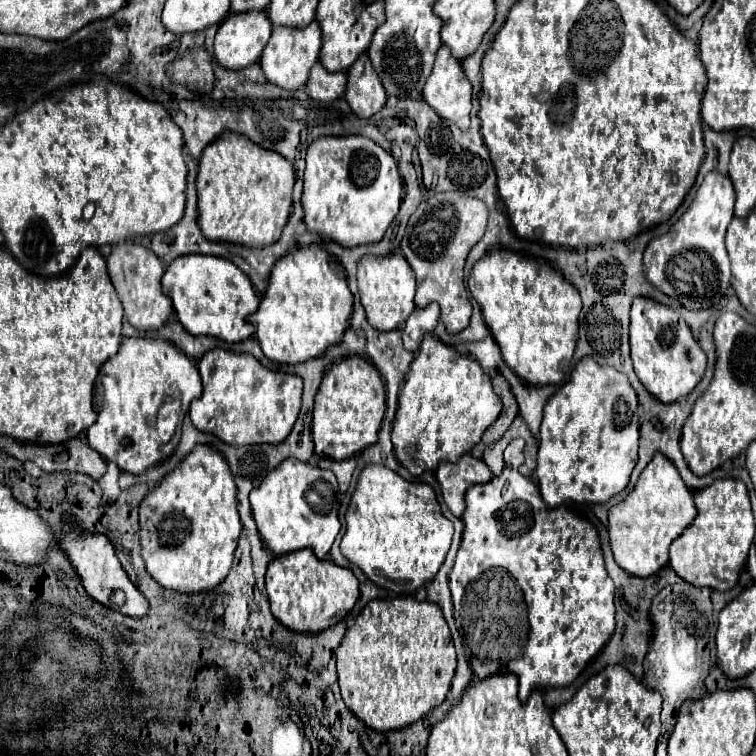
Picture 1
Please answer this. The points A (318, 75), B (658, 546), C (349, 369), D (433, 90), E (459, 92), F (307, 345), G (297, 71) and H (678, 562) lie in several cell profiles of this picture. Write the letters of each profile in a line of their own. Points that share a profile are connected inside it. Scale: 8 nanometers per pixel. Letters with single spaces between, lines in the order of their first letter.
A
B
C
D E
F
G
H

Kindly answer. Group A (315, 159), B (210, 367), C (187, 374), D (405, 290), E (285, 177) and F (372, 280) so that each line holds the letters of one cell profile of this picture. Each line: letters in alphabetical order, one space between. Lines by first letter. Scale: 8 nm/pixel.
A
B
C
D F
E

